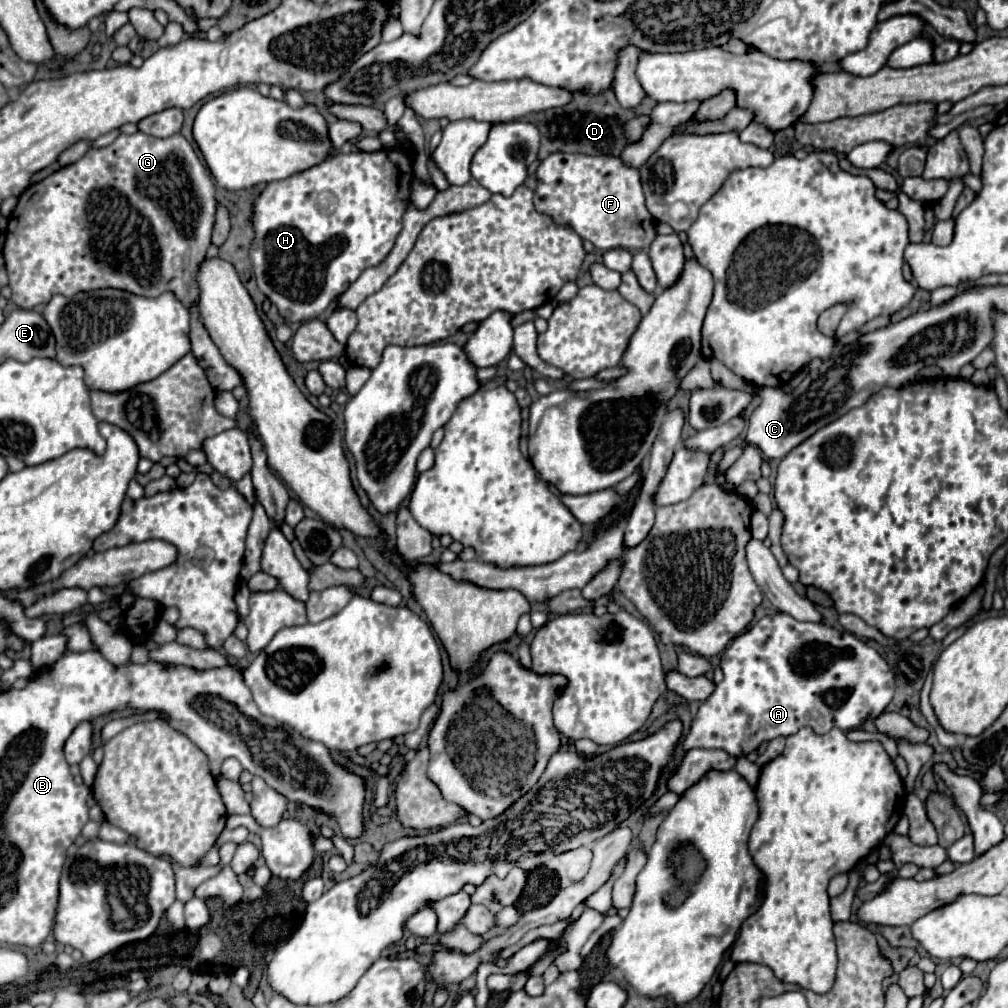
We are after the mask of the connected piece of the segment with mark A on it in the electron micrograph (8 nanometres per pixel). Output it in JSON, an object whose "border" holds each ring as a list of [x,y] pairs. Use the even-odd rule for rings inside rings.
{"border":[[[779,612],[779,614],[773,614],[773,616],[761,618],[761,620],[755,622],[745,634],[737,636],[737,638],[725,648],[725,652],[723,652],[721,670],[723,670],[725,678],[723,678],[721,684],[715,686],[715,692],[699,706],[699,712],[697,712],[693,724],[691,724],[691,730],[687,732],[687,736],[685,736],[683,742],[681,742],[683,750],[691,750],[691,748],[707,748],[707,750],[709,750],[709,748],[721,748],[721,750],[725,750],[727,754],[739,758],[739,756],[747,756],[749,752],[757,750],[757,748],[761,746],[761,742],[773,740],[773,738],[777,738],[777,736],[795,734],[795,732],[797,732],[801,726],[805,726],[805,724],[809,724],[809,726],[811,726],[815,732],[819,732],[819,734],[823,734],[823,732],[827,732],[827,730],[831,730],[831,728],[841,728],[843,732],[849,732],[851,728],[859,728],[867,718],[875,718],[877,714],[881,714],[881,712],[887,708],[887,704],[891,702],[891,698],[893,698],[893,686],[895,686],[895,684],[893,684],[893,672],[891,672],[891,668],[887,666],[887,662],[879,656],[879,652],[877,652],[875,648],[867,646],[863,640],[859,640],[857,636],[853,636],[853,634],[849,634],[849,632],[839,632],[839,630],[835,630],[835,628],[831,628],[831,626],[821,624],[821,622],[799,622],[799,620],[795,620],[793,616],[789,616],[789,614],[785,614],[785,612]],[[827,692],[833,692],[833,696],[835,696],[835,704],[833,704],[833,706],[829,706],[829,704],[825,702],[825,694],[827,694]]]}

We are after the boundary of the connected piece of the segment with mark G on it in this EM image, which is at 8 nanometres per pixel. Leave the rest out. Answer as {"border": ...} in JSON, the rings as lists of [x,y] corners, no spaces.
{"border":[[[143,132],[135,134],[119,134],[117,140],[109,146],[97,148],[89,146],[87,154],[77,160],[75,164],[69,164],[53,174],[49,174],[45,180],[29,186],[21,196],[15,206],[15,210],[9,216],[9,226],[7,226],[7,238],[3,246],[3,258],[5,258],[5,268],[9,274],[9,288],[13,292],[11,300],[19,308],[39,308],[39,304],[47,304],[51,296],[63,294],[63,296],[75,296],[77,292],[89,292],[89,290],[99,290],[99,288],[117,288],[131,292],[135,296],[145,296],[145,298],[157,298],[163,292],[173,292],[175,298],[185,304],[185,308],[193,308],[199,302],[199,284],[197,284],[197,274],[199,268],[207,256],[207,250],[211,246],[211,232],[215,226],[215,188],[213,182],[199,162],[197,154],[193,152],[193,146],[181,136],[175,134],[171,138],[155,138]]]}

